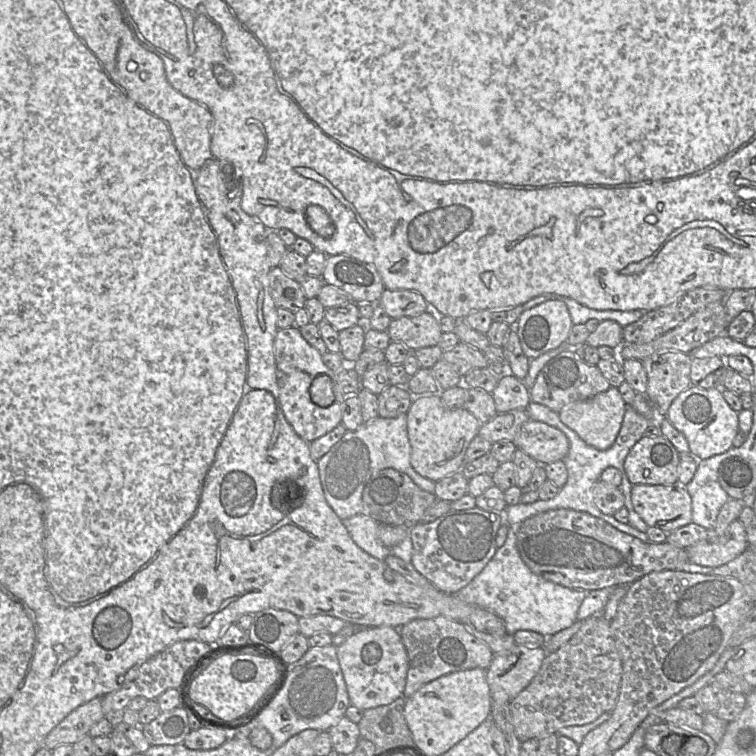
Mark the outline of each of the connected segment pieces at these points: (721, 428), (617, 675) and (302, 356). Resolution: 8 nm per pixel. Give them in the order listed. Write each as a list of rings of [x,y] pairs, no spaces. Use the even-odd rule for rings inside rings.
[[[690,386],[672,401],[667,411],[666,417],[685,436],[690,454],[697,460],[728,451],[733,447],[733,440],[739,432],[738,413],[725,401],[722,389]]]
[[[601,614],[588,617],[568,642],[547,653],[530,684],[511,700],[515,735],[521,742],[544,738],[563,727],[589,724],[603,713],[611,712],[620,693],[622,673],[611,622]]]
[[[289,327],[277,330],[274,339],[274,356],[280,405],[287,422],[297,435],[310,443],[342,423],[344,401],[347,395],[337,381],[337,374],[323,363],[322,354],[302,337],[299,328]],[[318,375],[327,375],[333,382],[335,401],[328,407],[320,407],[311,400],[310,386]]]

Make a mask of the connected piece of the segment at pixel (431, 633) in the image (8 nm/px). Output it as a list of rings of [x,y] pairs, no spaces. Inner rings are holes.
[[[438,616],[432,619],[413,620],[400,627],[400,636],[408,656],[408,672],[403,692],[404,698],[412,696],[422,686],[449,673],[476,668],[487,670],[494,657],[489,647],[469,633],[462,623],[444,616]]]

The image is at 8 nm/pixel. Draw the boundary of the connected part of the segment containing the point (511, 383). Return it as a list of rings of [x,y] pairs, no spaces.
[[[509,372],[499,377],[491,394],[497,413],[525,409],[531,402],[529,390],[524,382]]]

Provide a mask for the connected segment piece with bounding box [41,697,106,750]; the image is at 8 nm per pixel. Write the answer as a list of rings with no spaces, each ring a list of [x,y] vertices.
[[[95,697],[70,712],[48,733],[41,748],[53,750],[61,744],[74,744],[87,735],[94,724],[106,717],[102,700],[103,697]]]

